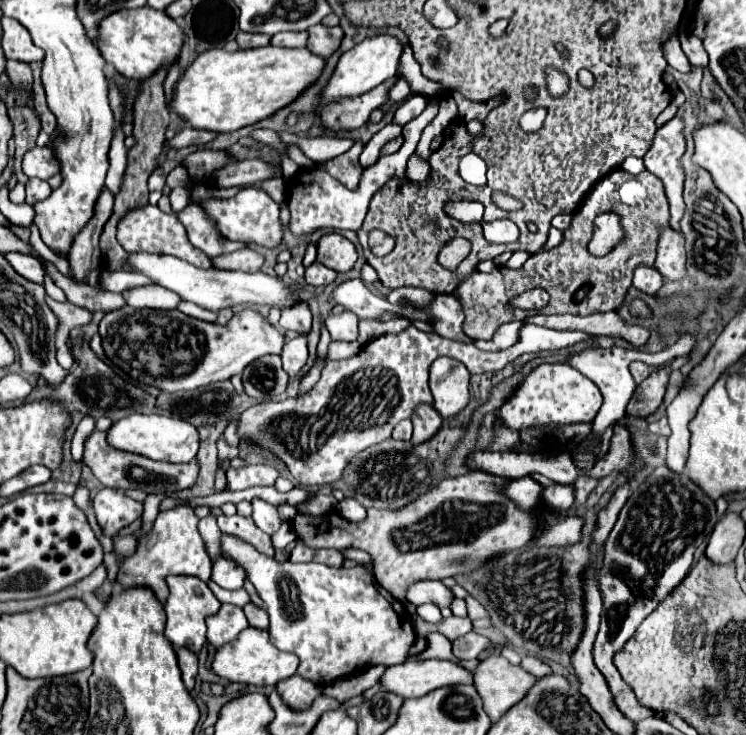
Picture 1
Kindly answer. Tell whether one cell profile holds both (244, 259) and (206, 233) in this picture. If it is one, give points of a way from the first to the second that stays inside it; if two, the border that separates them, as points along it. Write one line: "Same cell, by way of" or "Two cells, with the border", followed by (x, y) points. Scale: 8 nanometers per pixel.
Two cells, with the border (212, 259), (214, 257), (220, 256), (221, 254), (230, 254), (231, 252), (236, 252), (237, 250), (248, 248), (249, 246)

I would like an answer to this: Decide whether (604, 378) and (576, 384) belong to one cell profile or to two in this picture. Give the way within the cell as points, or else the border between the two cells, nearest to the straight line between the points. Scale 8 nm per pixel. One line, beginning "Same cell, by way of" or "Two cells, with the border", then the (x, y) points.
Two cells, with the border (568, 363), (573, 368), (579, 370), (582, 375), (587, 376), (589, 380), (592, 380), (603, 395), (603, 405), (592, 422)

